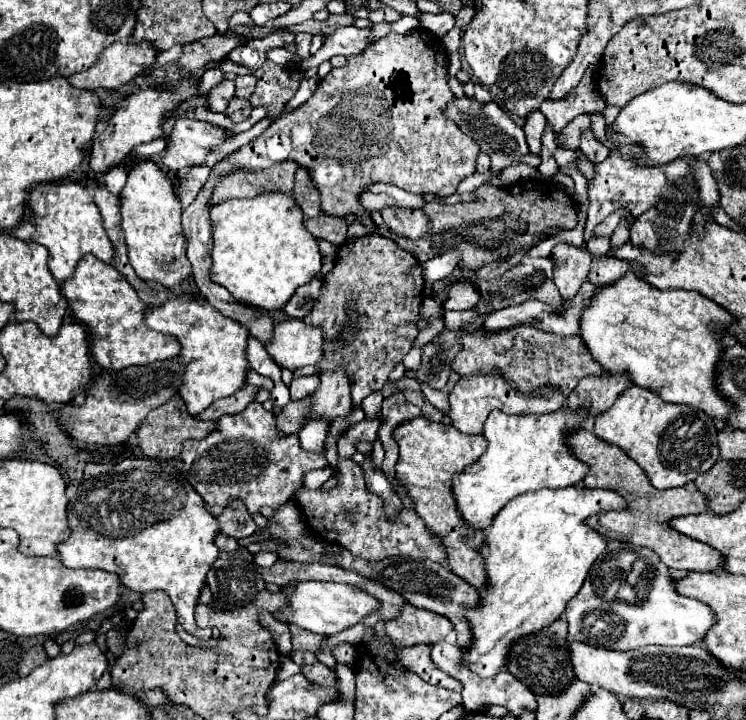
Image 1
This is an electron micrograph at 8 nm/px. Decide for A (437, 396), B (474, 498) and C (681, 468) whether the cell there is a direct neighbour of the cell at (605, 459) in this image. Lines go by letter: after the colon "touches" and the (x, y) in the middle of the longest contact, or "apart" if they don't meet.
A: apart
B: touches (577, 456)
C: touches (635, 462)

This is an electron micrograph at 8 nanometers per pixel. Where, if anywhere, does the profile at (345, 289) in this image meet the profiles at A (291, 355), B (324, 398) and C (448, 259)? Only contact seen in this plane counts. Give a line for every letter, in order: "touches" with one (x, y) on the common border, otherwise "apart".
A: touches (323, 336)
B: touches (347, 376)
C: touches (422, 273)

